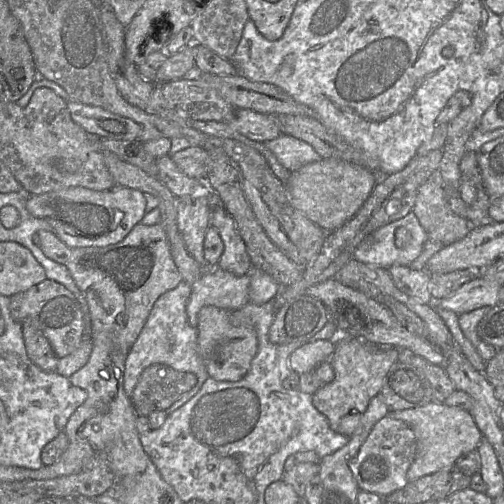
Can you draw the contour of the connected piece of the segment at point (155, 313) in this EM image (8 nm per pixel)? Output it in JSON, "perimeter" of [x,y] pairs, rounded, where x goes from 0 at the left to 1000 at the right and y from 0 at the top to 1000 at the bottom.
{"perimeter":[[[359,558],[345,573],[321,583],[306,601],[298,623],[260,688],[246,726],[244,764],[248,782],[260,790],[276,746],[290,728],[323,722],[351,736],[381,740],[391,748],[389,764],[365,780],[331,813],[329,823],[365,804],[415,750],[407,724],[391,694],[391,655],[373,639],[369,605],[379,581],[379,565]]]}

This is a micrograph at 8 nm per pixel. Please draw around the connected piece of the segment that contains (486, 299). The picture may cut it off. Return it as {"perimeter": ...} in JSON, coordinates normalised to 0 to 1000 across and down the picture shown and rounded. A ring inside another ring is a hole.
{"perimeter":[[[948,546],[942,554],[917,565],[901,583],[863,599],[879,613],[915,625],[954,609],[986,605],[994,571],[996,565],[988,560]]]}

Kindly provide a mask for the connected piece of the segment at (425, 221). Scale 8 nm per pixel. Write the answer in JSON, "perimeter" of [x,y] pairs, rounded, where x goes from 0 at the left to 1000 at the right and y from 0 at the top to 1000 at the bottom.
{"perimeter":[[[869,337],[833,369],[819,421],[849,474],[879,488],[919,474],[938,454],[935,440],[893,413],[881,357]]]}

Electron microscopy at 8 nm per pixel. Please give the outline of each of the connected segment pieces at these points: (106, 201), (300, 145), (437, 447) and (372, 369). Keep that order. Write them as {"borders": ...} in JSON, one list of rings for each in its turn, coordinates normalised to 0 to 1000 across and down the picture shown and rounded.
{"borders":[[[[246,369],[208,379],[141,371],[79,387],[58,387],[54,419],[71,433],[89,435],[117,474],[135,490],[208,490],[242,478],[280,442],[290,411],[286,383]]],[[[569,266],[526,284],[550,317],[573,339],[581,341],[607,325],[635,319],[639,312],[611,284]]],[[[853,798],[827,810],[778,815],[770,823],[810,841],[827,869],[827,897],[808,937],[810,954],[897,927],[913,903],[944,893],[958,869],[931,815],[881,800]]],[[[669,669],[663,677],[665,690],[653,716],[665,750],[619,784],[619,798],[649,829],[663,857],[692,869],[714,843],[734,794],[754,780],[770,736],[790,718],[792,694],[784,688],[736,685],[704,669]]]]}

